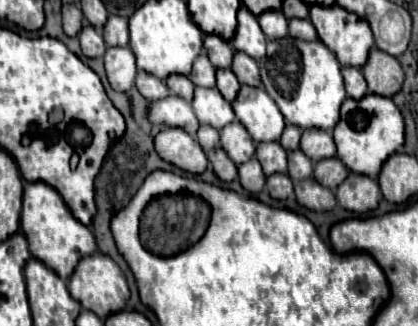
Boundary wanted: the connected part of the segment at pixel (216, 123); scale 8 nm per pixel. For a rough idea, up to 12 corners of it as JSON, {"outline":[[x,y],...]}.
{"outline":[[195,87],[201,125],[223,129],[235,111],[217,89]]}

